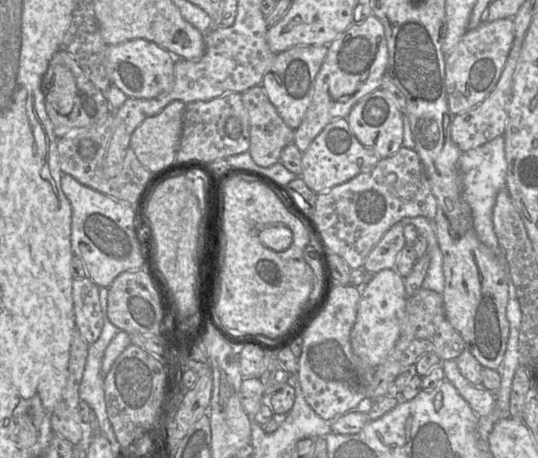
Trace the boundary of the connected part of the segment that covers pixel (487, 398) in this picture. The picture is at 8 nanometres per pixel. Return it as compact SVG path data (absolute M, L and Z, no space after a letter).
M448 360L442 362L445 380L449 381L469 404L471 409L479 416L489 416L495 408L495 396L482 385L473 385L464 378L455 362Z

